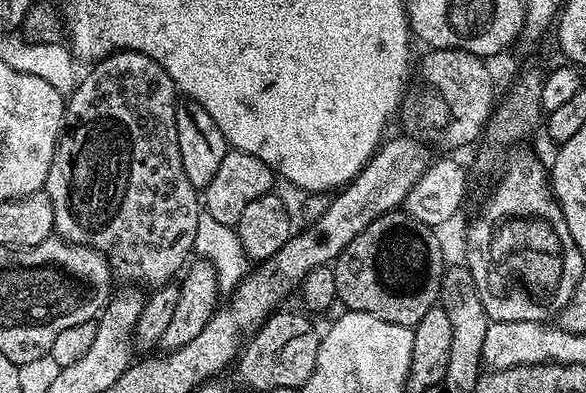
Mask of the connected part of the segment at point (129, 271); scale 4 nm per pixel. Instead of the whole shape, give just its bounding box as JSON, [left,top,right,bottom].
[46,51,202,289]

